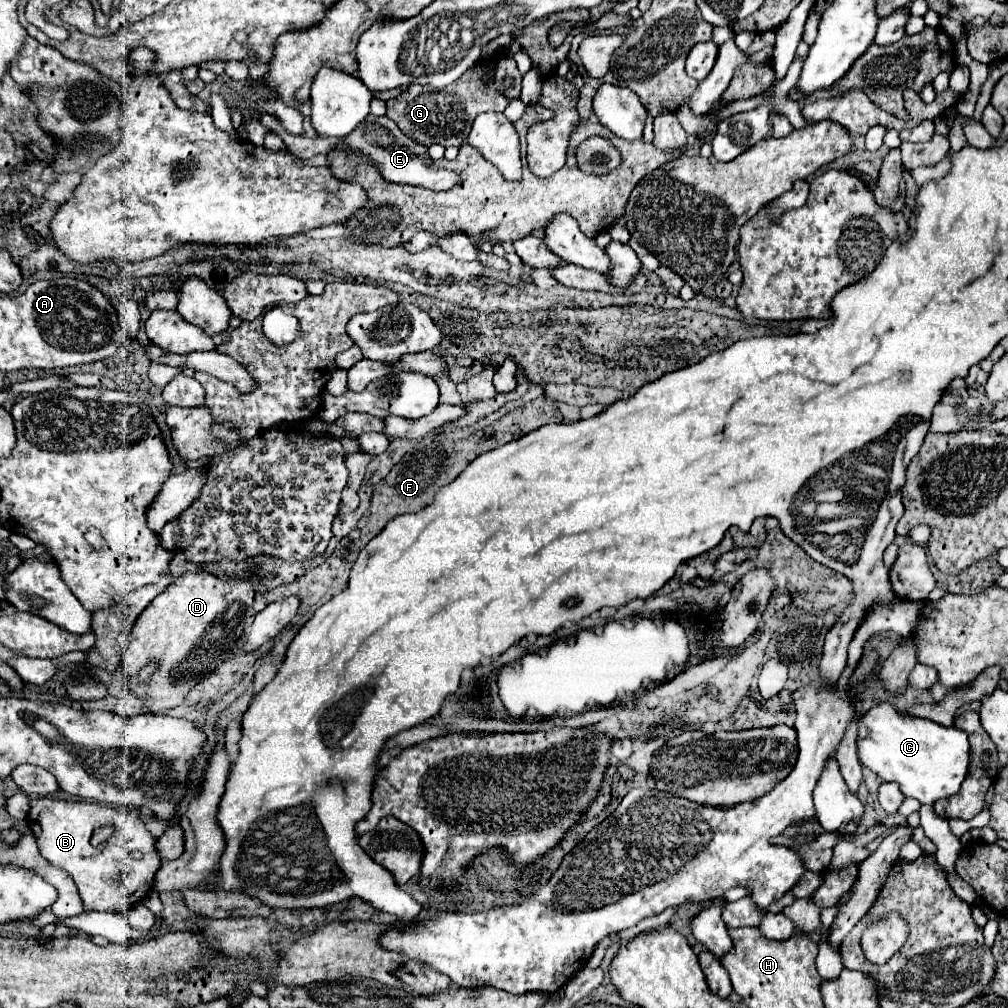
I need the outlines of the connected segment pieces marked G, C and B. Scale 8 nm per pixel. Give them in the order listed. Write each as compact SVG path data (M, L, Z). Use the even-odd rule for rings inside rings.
M472 68L470 74L462 76L458 82L446 88L410 84L386 104L388 104L386 116L394 120L404 134L410 134L410 138L422 142L422 146L440 144L448 148L448 146L460 146L464 142L474 118L480 112L494 112L494 110L504 112L504 108L508 106L508 98L498 94L490 76L486 76L478 68Z
M880 702L878 706L870 708L866 714L862 714L858 718L858 758L860 764L866 766L868 770L872 770L874 774L878 774L882 780L886 782L896 782L902 788L904 796L916 798L920 804L934 804L940 798L952 796L954 792L960 790L962 780L966 778L968 772L968 736L950 726L938 726L936 722L924 720L924 718L916 718L916 716L904 716L896 710L894 704L890 702Z
M32 798L30 802L30 812L28 818L30 828L34 830L36 838L38 838L38 846L40 846L40 854L54 866L60 868L64 872L68 872L72 878L76 878L76 886L80 892L80 898L84 902L84 910L92 912L92 910L106 910L106 912L122 912L128 902L132 902L138 894L138 898L150 892L152 886L152 878L156 874L156 870L160 868L162 860L158 858L158 852L154 850L154 836L148 832L146 824L138 818L138 814L134 812L122 812L118 808L110 808L104 804L94 804L94 802L68 802L68 800L54 800L54 798ZM106 824L114 824L116 832L110 840L106 840L104 844L100 844L98 848L94 848L90 844L92 832L100 826ZM132 852L138 852L140 856L134 858Z

